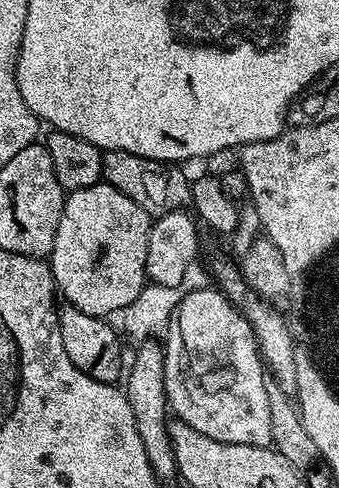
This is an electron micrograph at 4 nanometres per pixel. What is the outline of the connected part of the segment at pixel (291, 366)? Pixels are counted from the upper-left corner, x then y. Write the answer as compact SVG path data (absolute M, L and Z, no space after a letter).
M219 260L213 270L213 280L220 292L239 309L239 313L249 322L259 346L259 354L266 371L271 372L277 385L285 394L294 397L297 390L297 358L294 357L295 342L291 336L286 315L278 312L267 300L262 300L254 292L252 281L240 271L240 265L234 260Z

